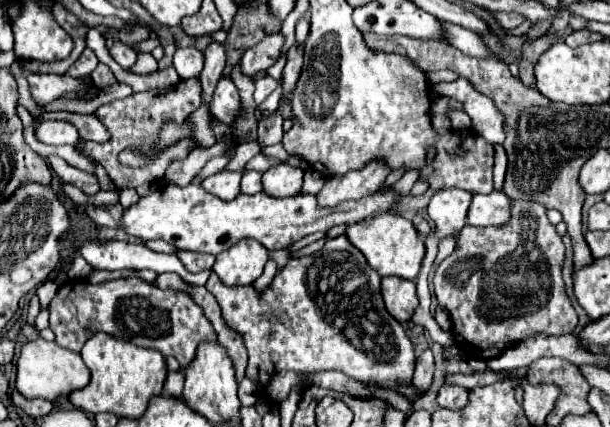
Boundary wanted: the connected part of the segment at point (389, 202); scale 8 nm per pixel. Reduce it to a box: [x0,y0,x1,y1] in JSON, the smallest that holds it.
[121,182,403,254]

